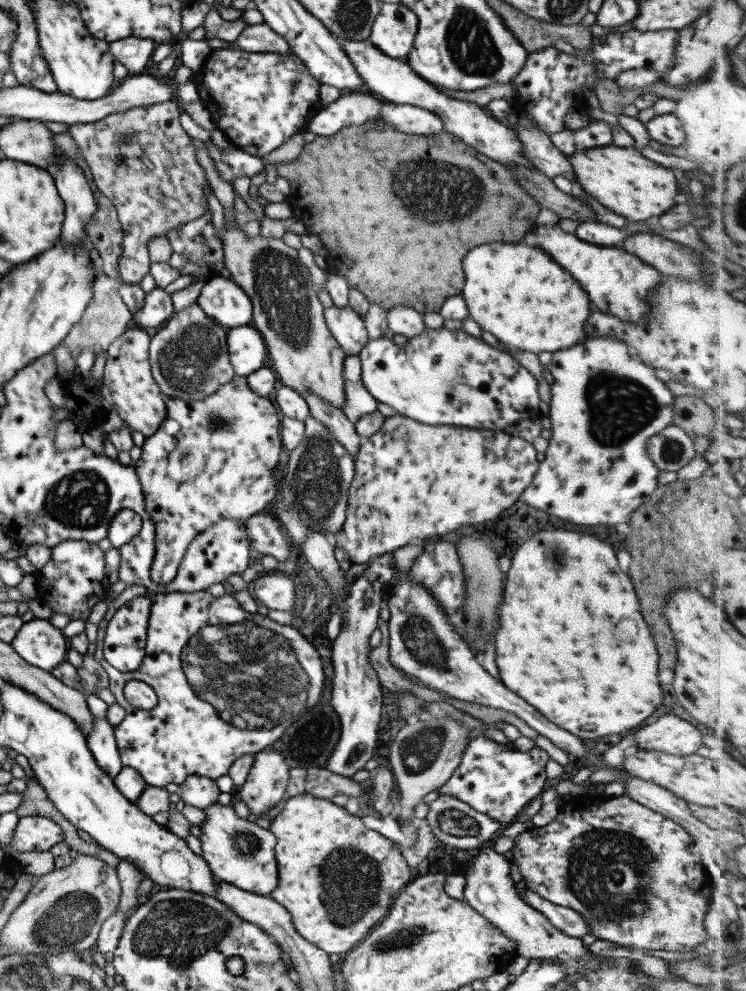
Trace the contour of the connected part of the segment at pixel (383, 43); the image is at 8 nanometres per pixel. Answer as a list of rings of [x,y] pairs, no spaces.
[[[382,3],[367,39],[381,53],[401,59],[411,50],[416,32],[417,17],[409,8],[399,3]]]

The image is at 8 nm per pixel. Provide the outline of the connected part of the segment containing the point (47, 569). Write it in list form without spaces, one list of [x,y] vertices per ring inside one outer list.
[[[65,540],[50,548],[47,562],[36,571],[36,599],[47,602],[51,612],[65,614],[69,620],[85,620],[91,608],[107,595],[109,582],[103,569],[103,551],[97,543]]]

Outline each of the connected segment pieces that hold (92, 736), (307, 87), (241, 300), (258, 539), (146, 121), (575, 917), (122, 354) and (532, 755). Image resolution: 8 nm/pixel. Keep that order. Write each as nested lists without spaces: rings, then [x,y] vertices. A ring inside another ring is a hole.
[[[91,694],[86,695],[86,706],[92,717],[92,726],[89,735],[86,736],[87,749],[97,766],[100,766],[113,780],[122,766],[114,740],[114,727],[106,720],[108,705],[103,703],[101,698]]]
[[[211,49],[208,57],[193,78],[199,101],[209,117],[230,144],[254,157],[265,156],[293,134],[302,133],[310,118],[325,106],[319,102],[319,82],[293,53],[280,55],[274,52],[243,52],[231,49]]]
[[[229,278],[205,281],[196,298],[197,306],[223,328],[251,325],[251,301]]]
[[[259,512],[247,518],[244,523],[250,549],[265,556],[271,555],[281,563],[289,558],[293,548],[277,519]]]
[[[177,102],[129,108],[123,112],[111,112],[108,116],[83,124],[67,127],[67,132],[78,146],[83,160],[89,167],[93,184],[99,193],[109,199],[116,211],[122,231],[122,252],[118,259],[119,280],[124,284],[138,285],[148,274],[150,261],[147,242],[155,236],[165,236],[174,228],[182,226],[204,214],[207,210],[205,192],[211,191],[203,176],[203,168],[195,160],[198,139],[189,137],[179,124],[181,105]]]
[[[527,887],[524,888],[524,892],[523,901],[538,910],[561,933],[573,938],[581,938],[584,934],[589,934],[587,922],[583,922],[581,914],[570,908],[553,904]]]
[[[130,327],[104,351],[107,356],[101,378],[101,396],[106,409],[113,409],[131,431],[141,432],[144,438],[151,436],[159,428],[166,415],[163,394],[150,373],[149,344],[150,336],[146,330]]]
[[[482,735],[470,740],[453,774],[438,788],[439,795],[457,798],[502,825],[511,824],[529,804],[529,800],[539,797],[547,787],[544,766],[549,758],[536,746],[528,752],[504,747]]]

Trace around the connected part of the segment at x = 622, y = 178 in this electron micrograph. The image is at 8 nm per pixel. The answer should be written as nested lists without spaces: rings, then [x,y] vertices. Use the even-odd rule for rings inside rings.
[[[611,144],[581,149],[568,158],[569,164],[573,166],[575,180],[586,194],[611,212],[633,222],[663,214],[673,204],[673,196],[679,193],[672,170],[643,158],[639,152],[635,152],[633,146],[625,148]]]

